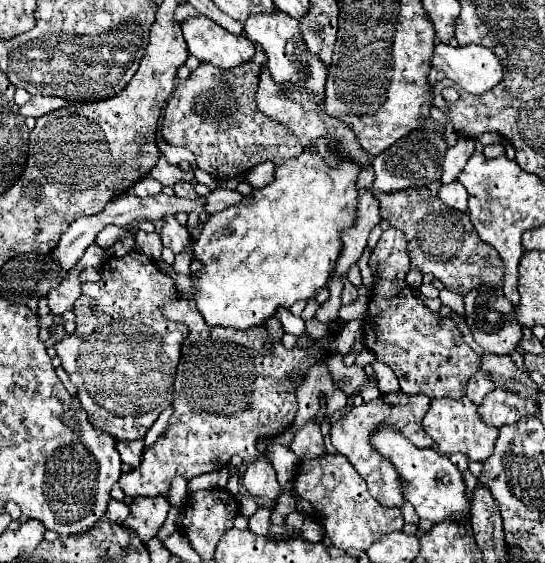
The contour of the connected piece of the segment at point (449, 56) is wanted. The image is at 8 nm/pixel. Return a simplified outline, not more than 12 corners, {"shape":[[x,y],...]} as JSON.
{"shape":[[437,44],[431,64],[471,94],[503,80],[477,44]]}

